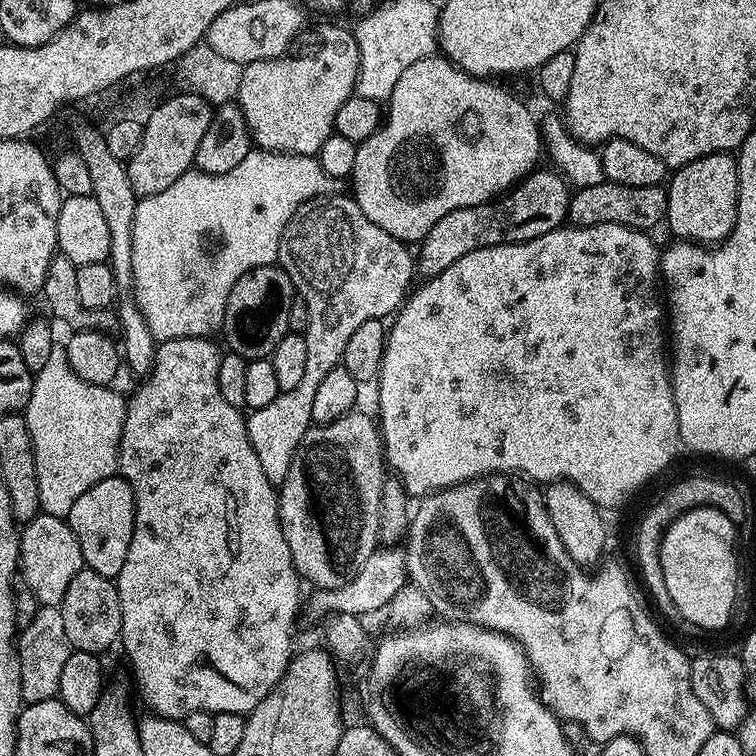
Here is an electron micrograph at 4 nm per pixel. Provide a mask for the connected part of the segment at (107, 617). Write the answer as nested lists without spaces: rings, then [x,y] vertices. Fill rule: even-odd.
[[[84,567],[78,574],[74,574],[74,579],[66,590],[66,598],[62,598],[58,607],[66,626],[66,637],[75,651],[104,654],[112,643],[115,645],[119,641],[122,606],[118,602],[115,583],[109,577]]]

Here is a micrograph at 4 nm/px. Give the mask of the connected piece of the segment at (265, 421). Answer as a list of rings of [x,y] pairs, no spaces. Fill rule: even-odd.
[[[340,195],[315,196],[298,206],[298,210],[282,230],[280,239],[279,267],[290,274],[293,289],[298,293],[299,299],[306,302],[306,310],[310,310],[310,322],[302,333],[306,342],[306,370],[302,382],[298,382],[294,390],[281,392],[278,398],[274,398],[274,402],[270,402],[270,406],[251,409],[246,416],[250,446],[254,446],[254,454],[258,454],[258,462],[262,462],[266,478],[270,478],[270,482],[277,486],[283,484],[286,474],[290,474],[290,462],[294,462],[294,454],[302,438],[313,427],[314,394],[318,391],[322,378],[326,378],[330,370],[341,367],[344,351],[354,330],[358,330],[358,326],[365,322],[391,317],[404,303],[413,287],[414,256],[413,253],[412,256],[408,253],[409,245],[386,234],[382,226],[374,226],[374,222],[370,222],[370,218],[362,214],[351,195]]]

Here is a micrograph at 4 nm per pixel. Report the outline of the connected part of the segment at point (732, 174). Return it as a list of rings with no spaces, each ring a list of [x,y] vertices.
[[[715,152],[675,169],[667,181],[666,228],[680,242],[716,246],[734,230],[738,194],[740,193],[740,166],[730,152]]]

